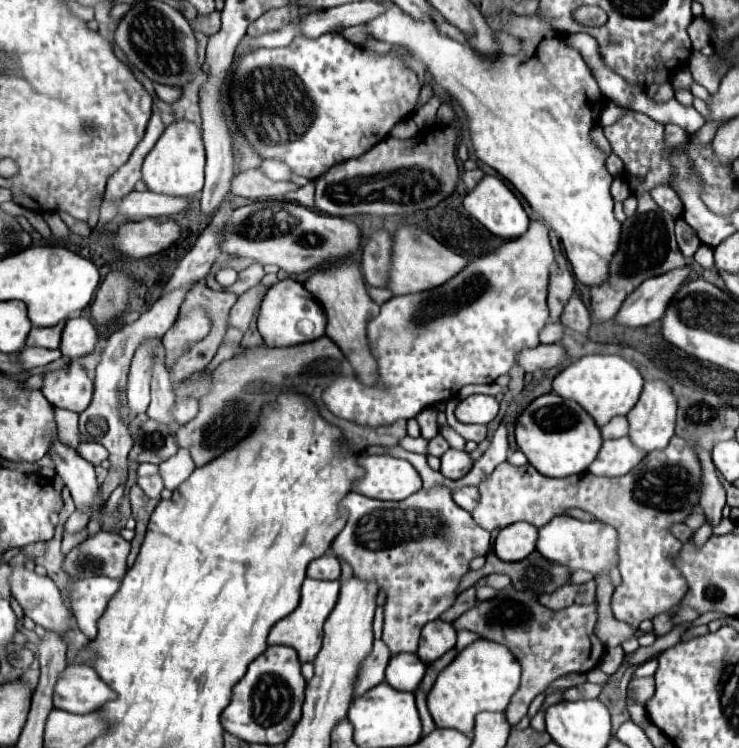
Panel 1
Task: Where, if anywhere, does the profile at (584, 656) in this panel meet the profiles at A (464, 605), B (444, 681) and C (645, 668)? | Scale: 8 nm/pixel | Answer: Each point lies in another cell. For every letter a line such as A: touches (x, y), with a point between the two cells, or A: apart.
A: touches (466, 611)
B: touches (515, 659)
C: apart

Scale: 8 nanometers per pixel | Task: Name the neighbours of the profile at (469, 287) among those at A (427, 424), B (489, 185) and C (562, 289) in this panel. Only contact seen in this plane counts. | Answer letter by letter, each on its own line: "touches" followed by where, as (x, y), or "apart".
A: touches (423, 410)
B: touches (520, 235)
C: touches (546, 294)

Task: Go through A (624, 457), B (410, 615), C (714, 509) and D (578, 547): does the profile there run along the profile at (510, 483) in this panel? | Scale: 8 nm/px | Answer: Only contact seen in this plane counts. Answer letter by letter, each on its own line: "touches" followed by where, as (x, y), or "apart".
A: touches (614, 477)
B: touches (479, 524)
C: touches (702, 474)
D: touches (616, 537)

